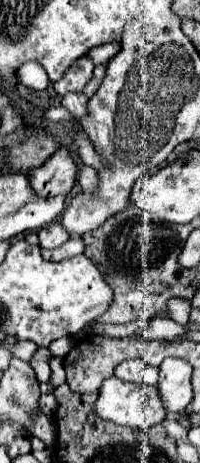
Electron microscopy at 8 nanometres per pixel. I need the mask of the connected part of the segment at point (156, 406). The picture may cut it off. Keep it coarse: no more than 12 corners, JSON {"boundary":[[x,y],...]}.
{"boundary":[[108,377],[92,413],[140,431],[166,417],[154,385]]}

